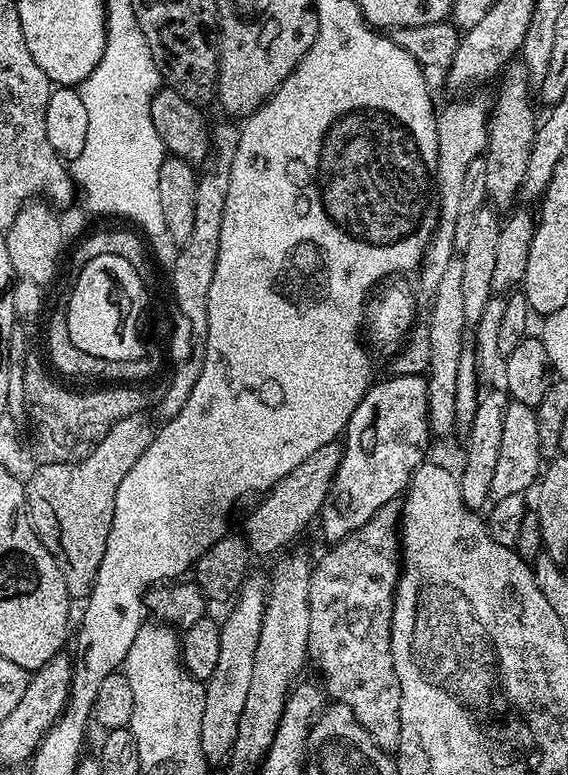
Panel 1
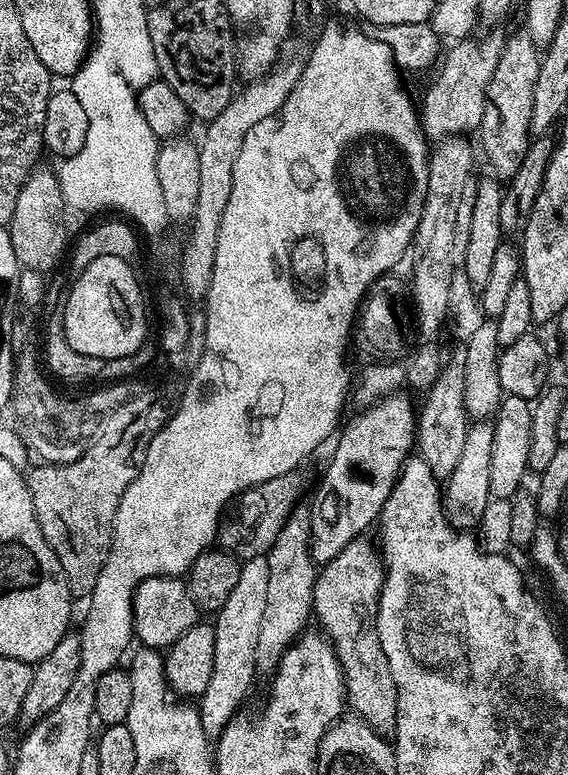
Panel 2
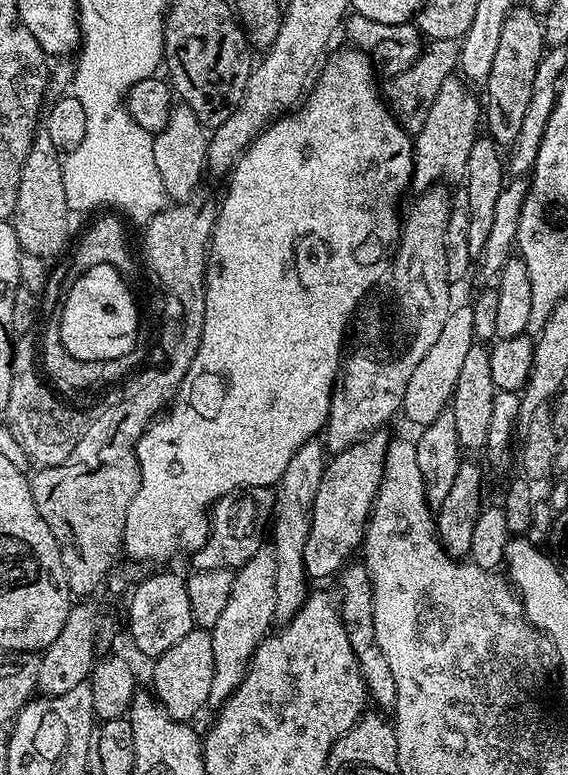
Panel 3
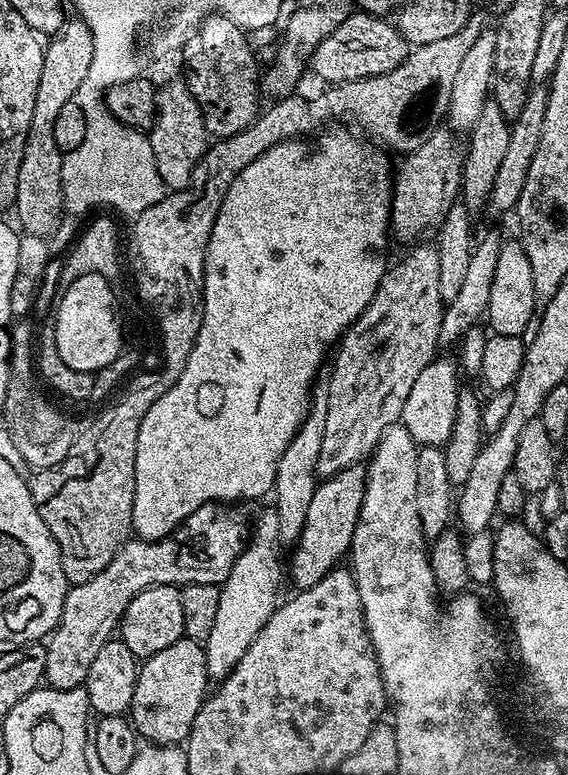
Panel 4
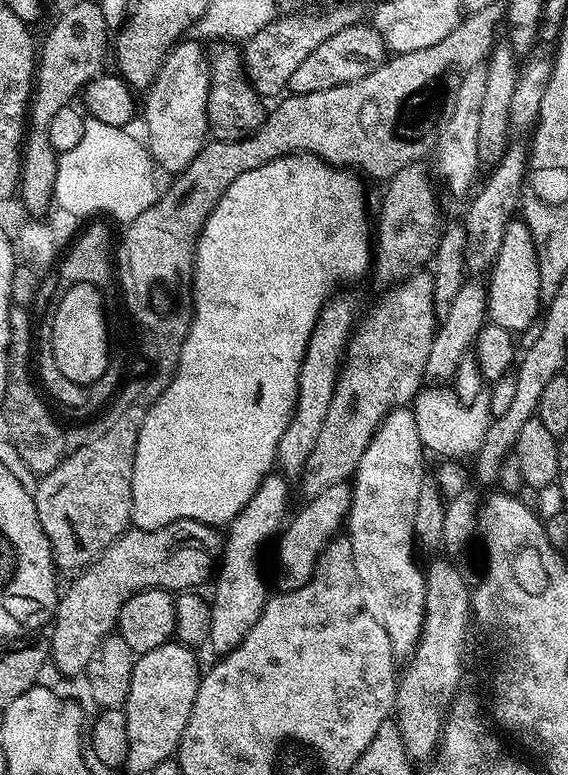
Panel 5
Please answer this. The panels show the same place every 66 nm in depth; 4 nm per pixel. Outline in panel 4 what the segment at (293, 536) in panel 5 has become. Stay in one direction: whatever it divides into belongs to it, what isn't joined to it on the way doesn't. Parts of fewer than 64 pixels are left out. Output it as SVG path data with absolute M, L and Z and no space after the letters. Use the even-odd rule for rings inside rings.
M359 463L352 464L348 468L342 469L338 474L321 479L314 490L314 498L310 498L310 506L306 509L306 522L302 522L302 532L296 539L294 547L291 549L292 561L287 561L286 572L292 575L292 580L296 583L297 589L312 588L322 580L327 572L341 563L340 560L349 555L354 538L354 526L358 522L358 514L362 498L364 497L364 482L366 472Z

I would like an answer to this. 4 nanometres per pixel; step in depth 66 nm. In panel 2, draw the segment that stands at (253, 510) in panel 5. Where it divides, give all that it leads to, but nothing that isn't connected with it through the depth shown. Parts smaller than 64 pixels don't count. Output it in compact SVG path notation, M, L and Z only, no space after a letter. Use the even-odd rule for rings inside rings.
M267 556L250 558L240 565L238 582L226 606L215 613L214 627L214 674L206 690L198 697L198 707L202 718L202 730L209 738L218 738L231 720L241 711L244 699L258 679L254 650L258 650L258 634L262 627L262 614L266 607L266 586L270 579L270 566Z

